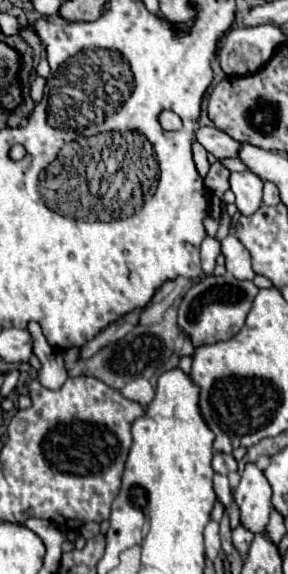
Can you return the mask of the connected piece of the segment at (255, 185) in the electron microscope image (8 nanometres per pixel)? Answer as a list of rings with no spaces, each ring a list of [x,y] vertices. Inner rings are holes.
[[[231,172],[231,190],[241,214],[251,214],[261,206],[263,180],[253,172]]]

